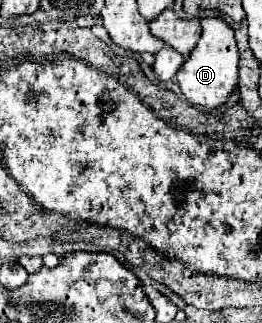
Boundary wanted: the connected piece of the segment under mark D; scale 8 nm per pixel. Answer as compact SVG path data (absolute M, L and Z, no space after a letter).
M220 17L202 19L202 37L190 57L184 61L182 71L178 71L176 83L190 103L206 109L216 109L224 105L234 91L238 91L238 61L240 53L232 27Z

